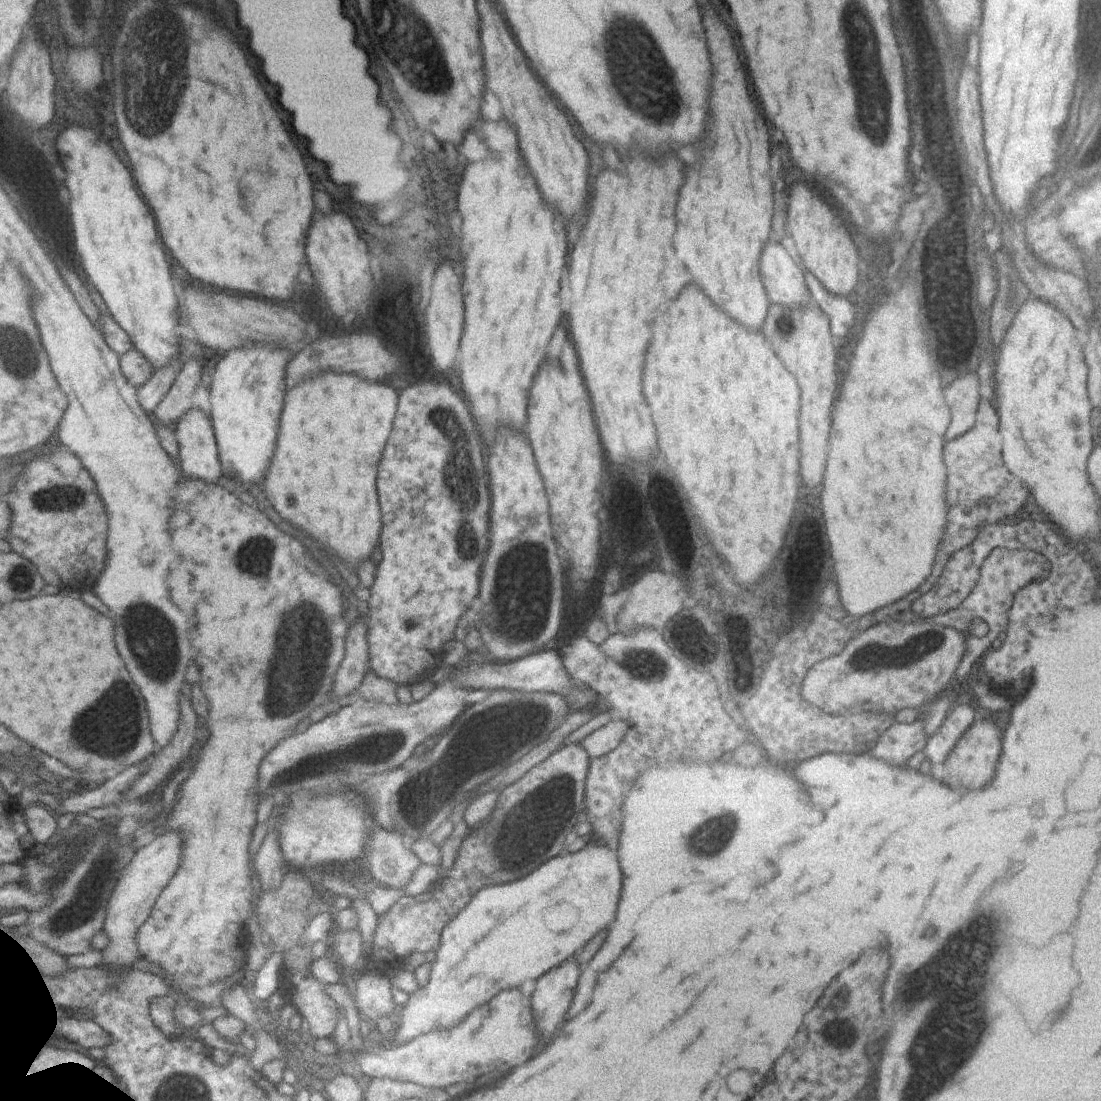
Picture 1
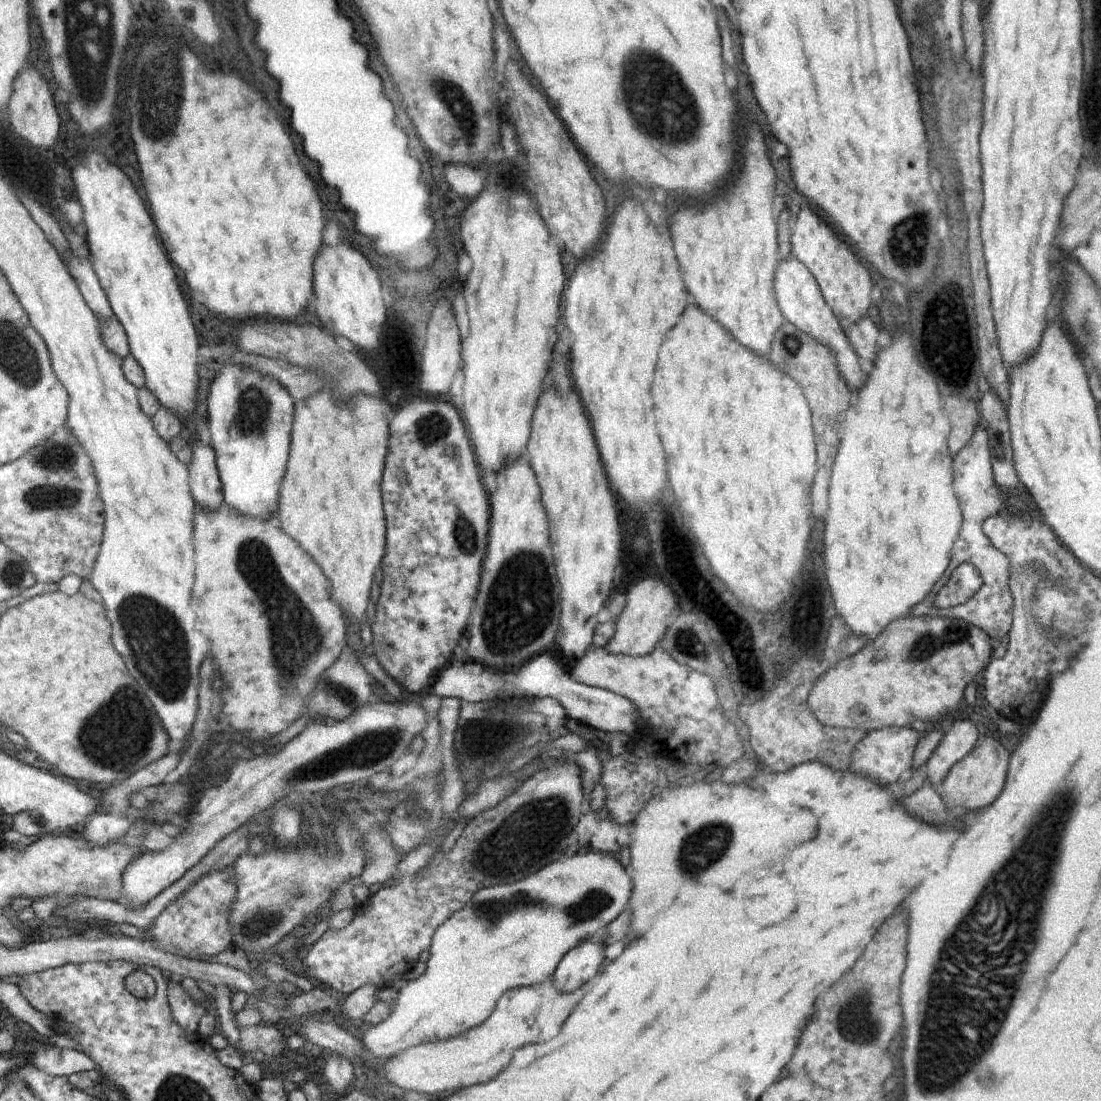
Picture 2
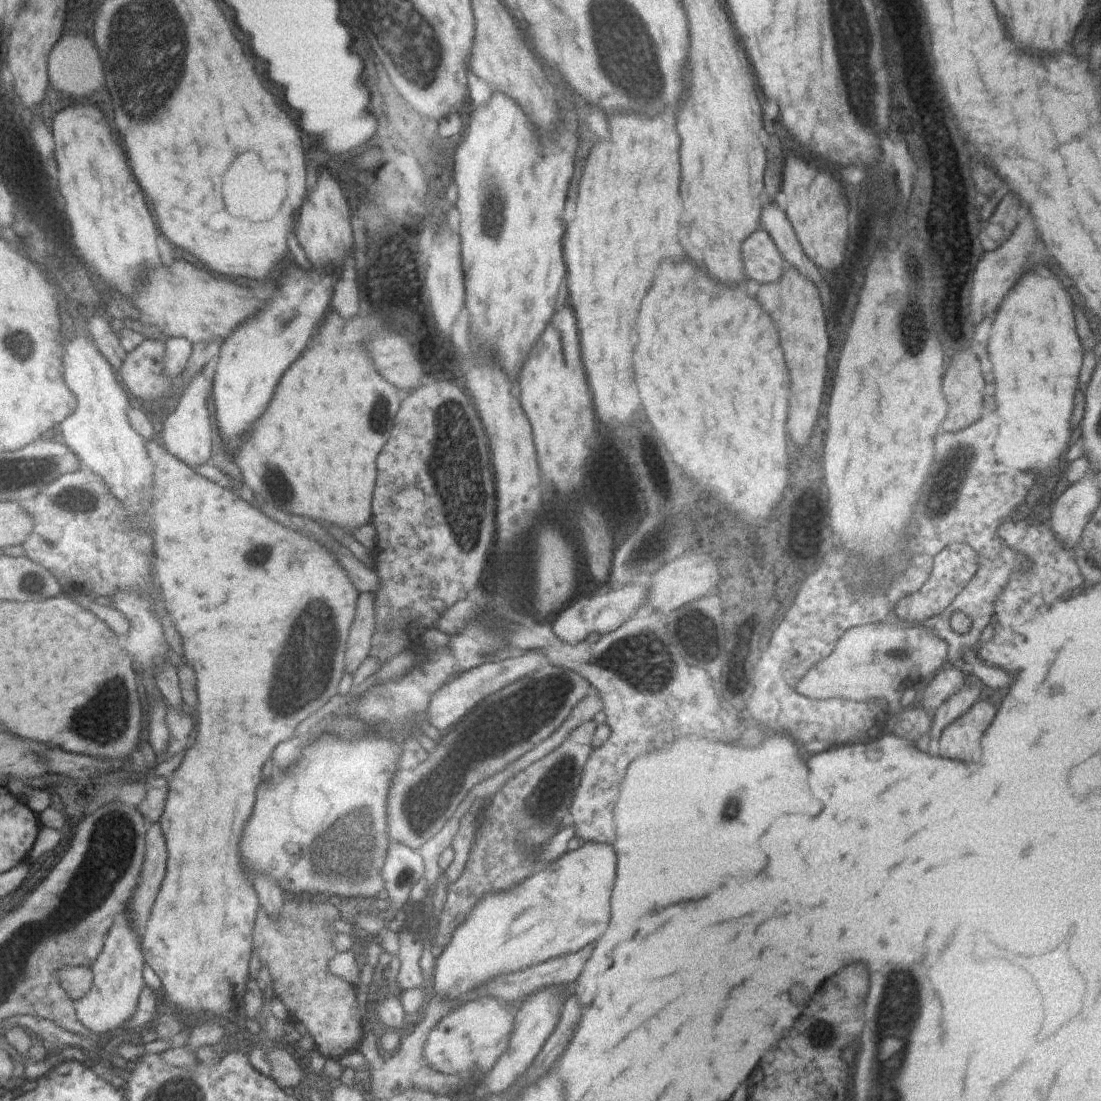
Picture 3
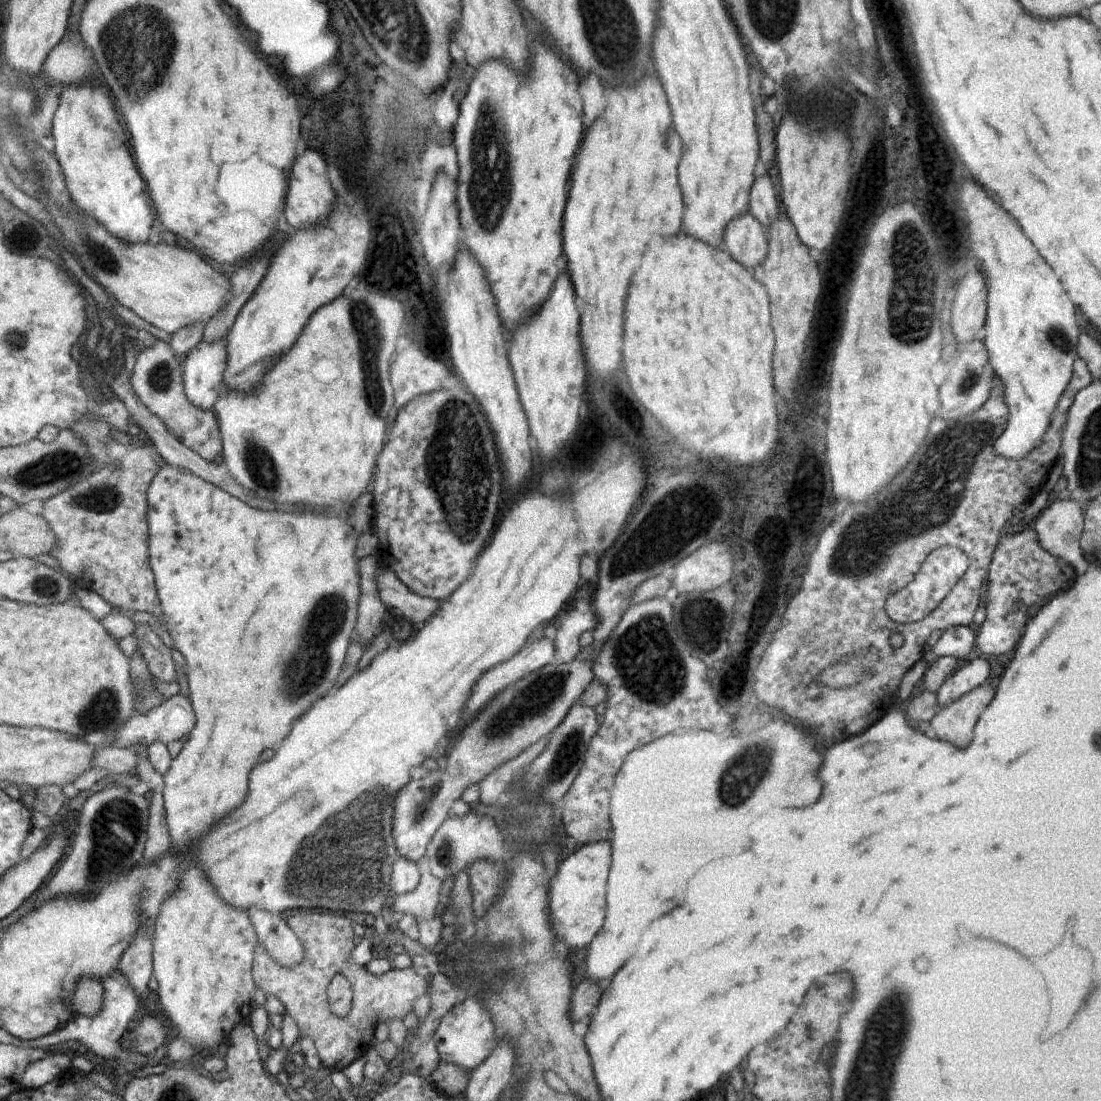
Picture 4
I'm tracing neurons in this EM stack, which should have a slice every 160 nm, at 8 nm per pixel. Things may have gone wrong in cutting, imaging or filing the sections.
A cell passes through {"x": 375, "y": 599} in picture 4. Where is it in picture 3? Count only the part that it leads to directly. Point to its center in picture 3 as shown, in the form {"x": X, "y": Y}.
{"x": 360, "y": 641}

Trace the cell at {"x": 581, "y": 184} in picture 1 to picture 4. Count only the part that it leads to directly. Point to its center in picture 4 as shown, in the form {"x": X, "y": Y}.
{"x": 490, "y": 28}

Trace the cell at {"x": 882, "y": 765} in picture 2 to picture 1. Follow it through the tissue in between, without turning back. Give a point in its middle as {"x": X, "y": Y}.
{"x": 896, "y": 746}

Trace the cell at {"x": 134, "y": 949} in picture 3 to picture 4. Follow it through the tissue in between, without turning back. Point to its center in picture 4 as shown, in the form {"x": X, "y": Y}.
{"x": 103, "y": 1033}

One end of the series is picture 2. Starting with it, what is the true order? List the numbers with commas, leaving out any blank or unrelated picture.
2, 1, 3, 4

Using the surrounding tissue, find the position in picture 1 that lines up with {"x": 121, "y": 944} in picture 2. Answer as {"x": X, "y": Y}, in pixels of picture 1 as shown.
{"x": 121, "y": 944}

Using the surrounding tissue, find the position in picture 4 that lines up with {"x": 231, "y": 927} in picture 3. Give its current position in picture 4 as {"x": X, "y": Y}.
{"x": 231, "y": 927}

